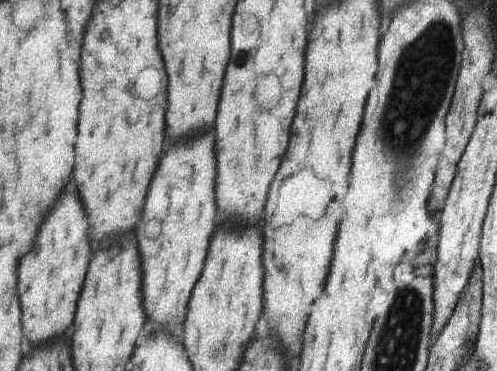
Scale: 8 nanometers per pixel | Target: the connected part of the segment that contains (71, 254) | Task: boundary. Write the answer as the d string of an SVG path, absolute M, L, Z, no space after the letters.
M68 189L66 195L58 199L58 207L54 207L54 211L50 211L46 217L38 239L34 241L34 249L22 259L20 265L18 285L24 309L24 327L32 345L40 345L50 337L58 337L66 329L71 332L77 313L76 303L85 286L93 254L86 207L78 191Z

